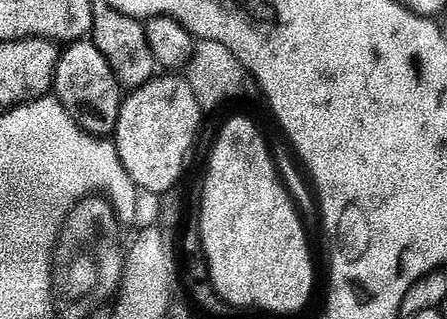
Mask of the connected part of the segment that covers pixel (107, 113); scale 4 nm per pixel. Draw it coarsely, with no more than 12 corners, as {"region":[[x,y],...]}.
{"region":[[83,39],[65,46],[53,92],[78,126],[110,135],[124,90]]}

